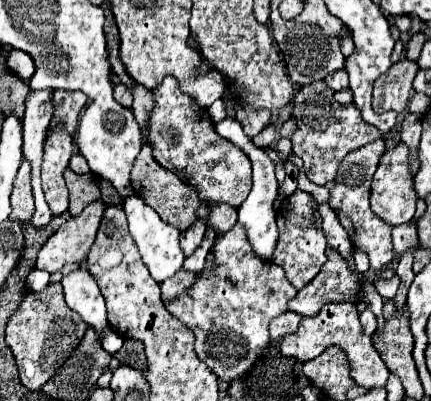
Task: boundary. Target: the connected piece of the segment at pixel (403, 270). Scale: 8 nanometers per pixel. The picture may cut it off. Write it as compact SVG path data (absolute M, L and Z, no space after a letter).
M406 251L404 255L400 255L400 261L398 261L398 267L396 267L396 273L398 273L398 277L402 279L402 283L400 283L398 295L396 295L396 299L394 299L396 305L404 305L404 301L406 301L408 287L410 287L410 283L412 283L412 279L414 279L414 273L412 273L412 261L414 261L412 251Z

